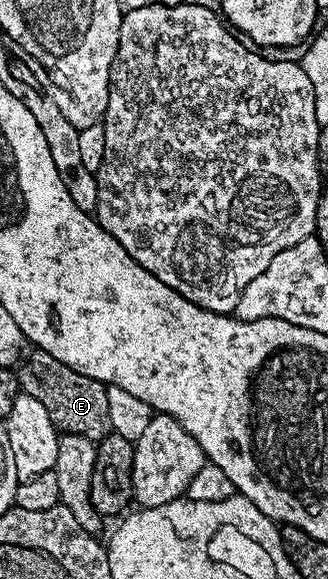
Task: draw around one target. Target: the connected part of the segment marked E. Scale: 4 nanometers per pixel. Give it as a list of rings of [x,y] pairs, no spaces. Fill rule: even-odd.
[[[33,348],[31,352],[18,365],[20,388],[23,392],[34,395],[34,399],[38,399],[42,407],[46,407],[57,430],[60,433],[86,435],[86,439],[97,443],[107,433],[111,433],[110,406],[106,400],[108,386],[98,379],[90,379],[90,375],[82,375],[66,367],[66,363],[58,363],[58,359],[54,359],[54,355],[46,351]]]

